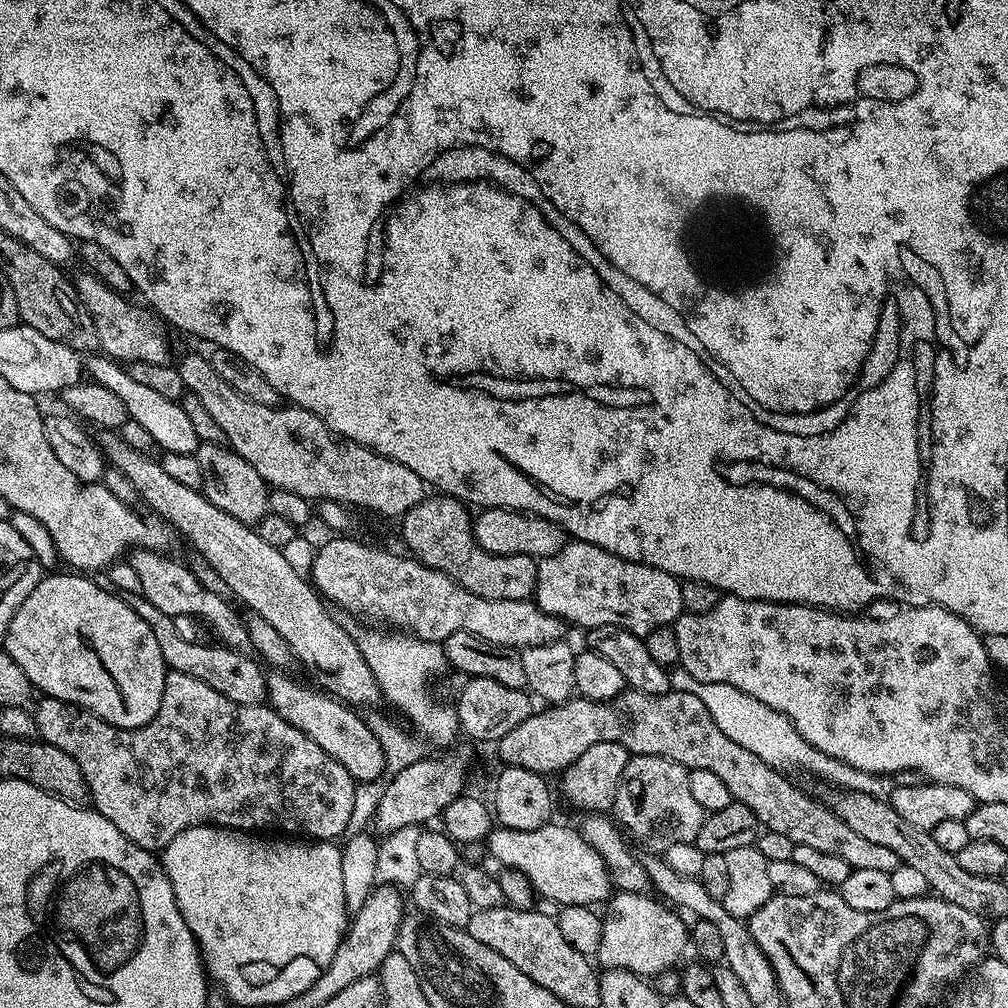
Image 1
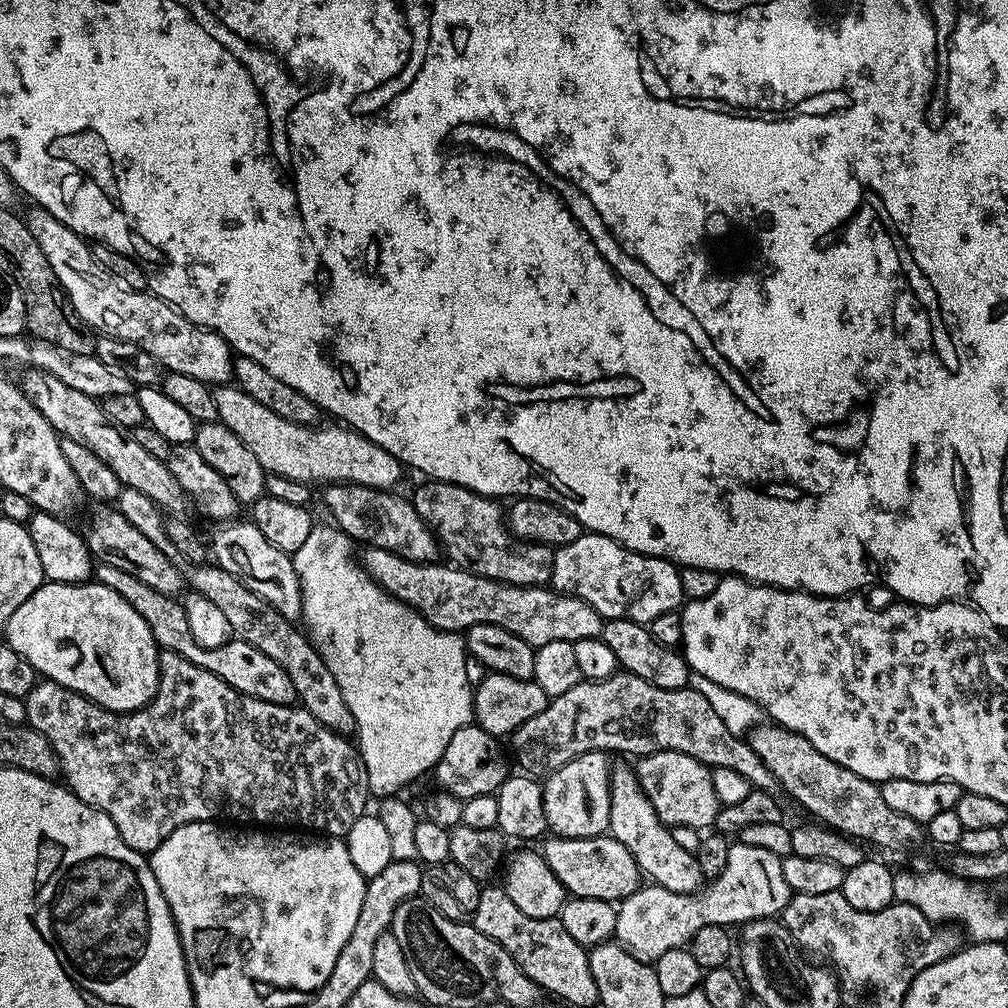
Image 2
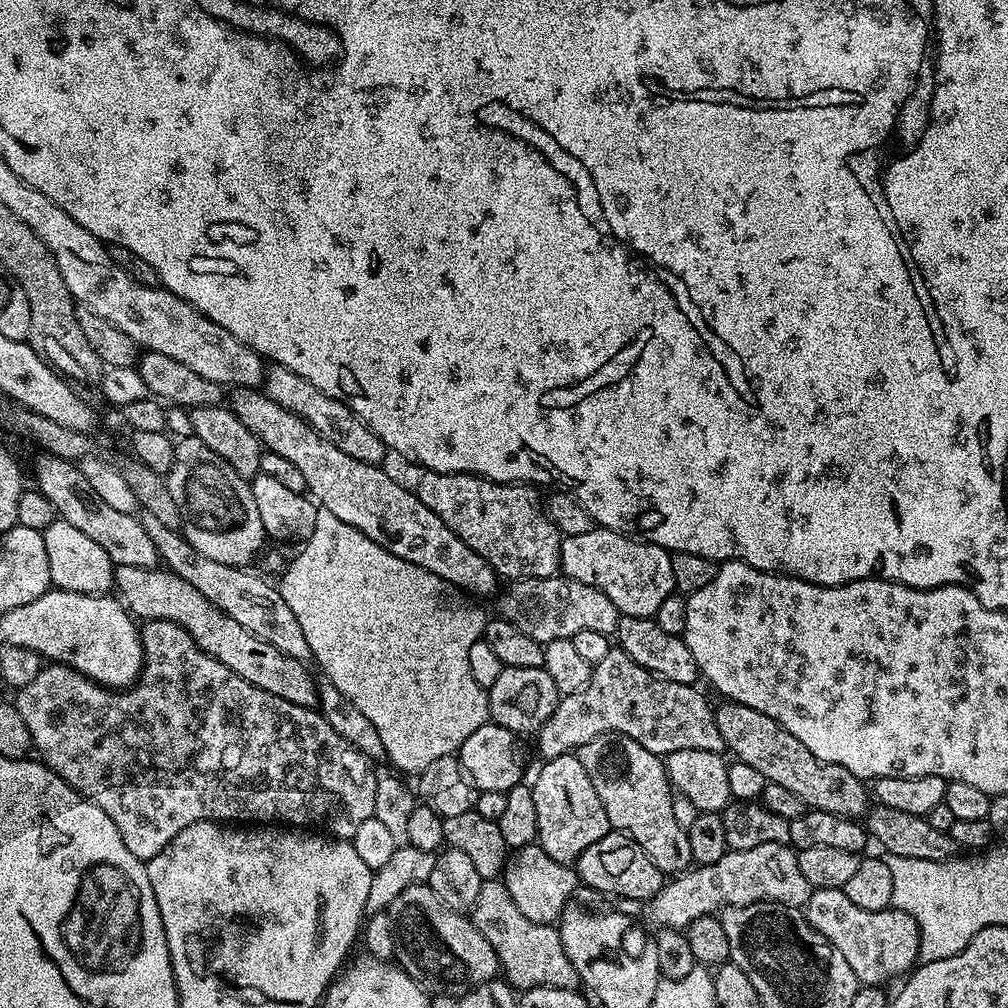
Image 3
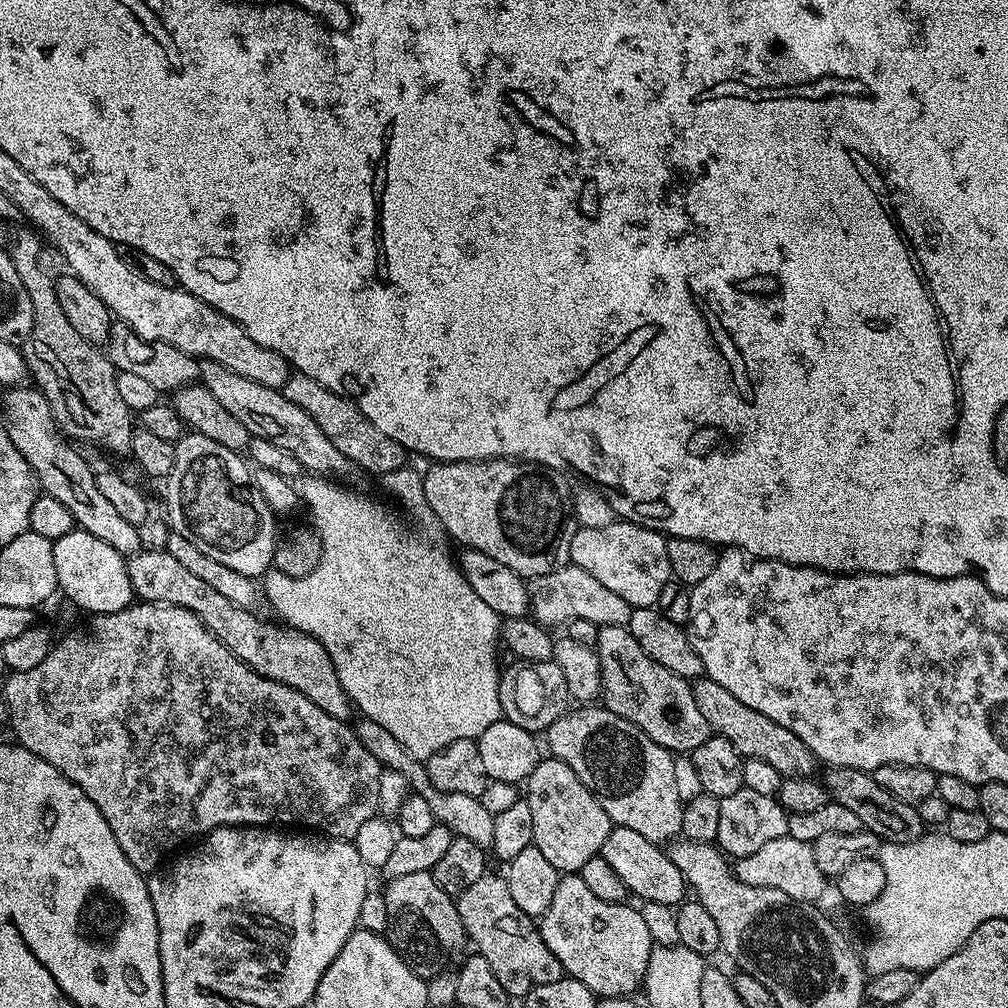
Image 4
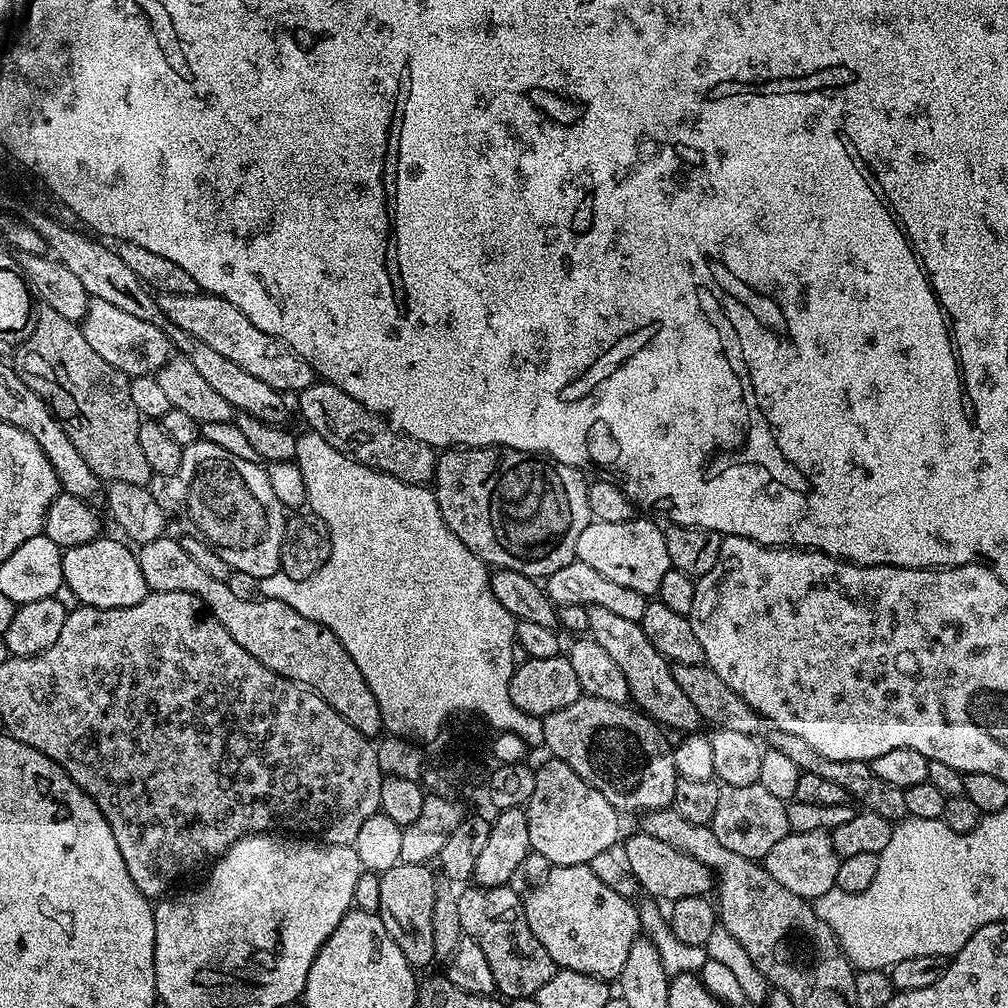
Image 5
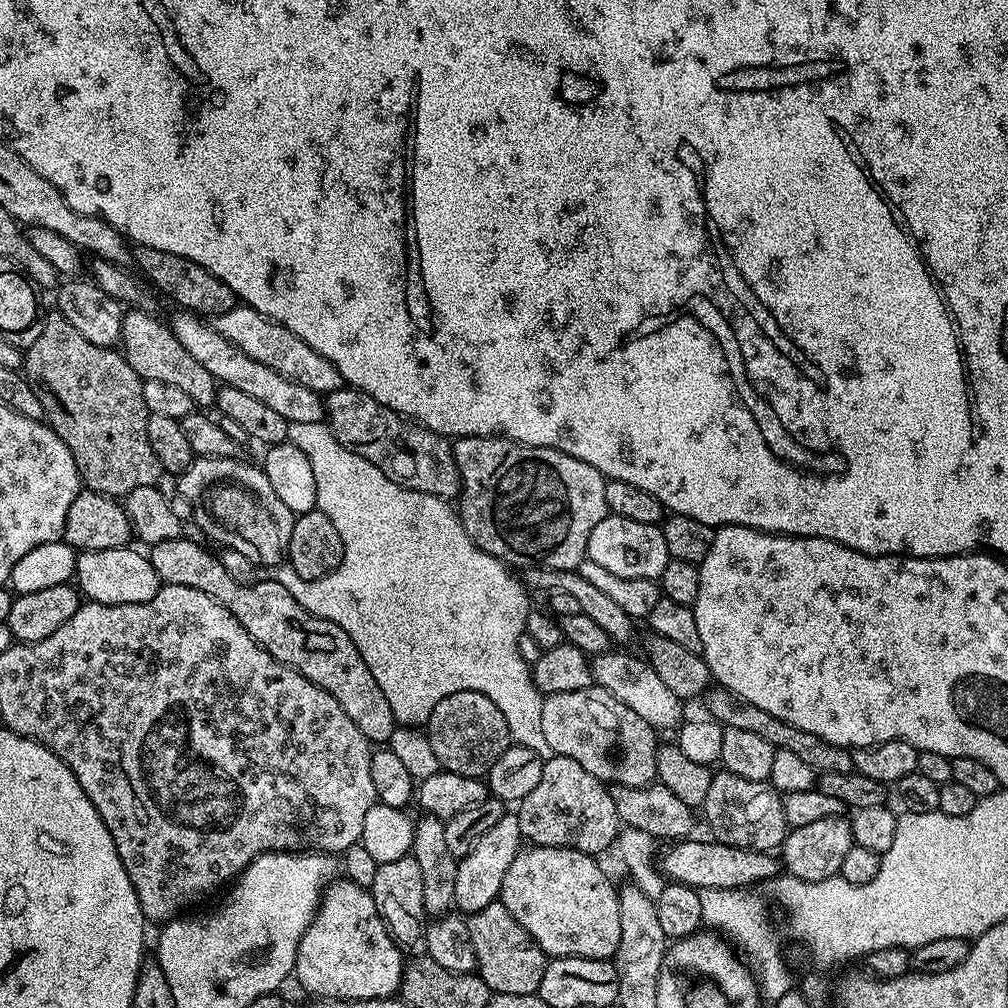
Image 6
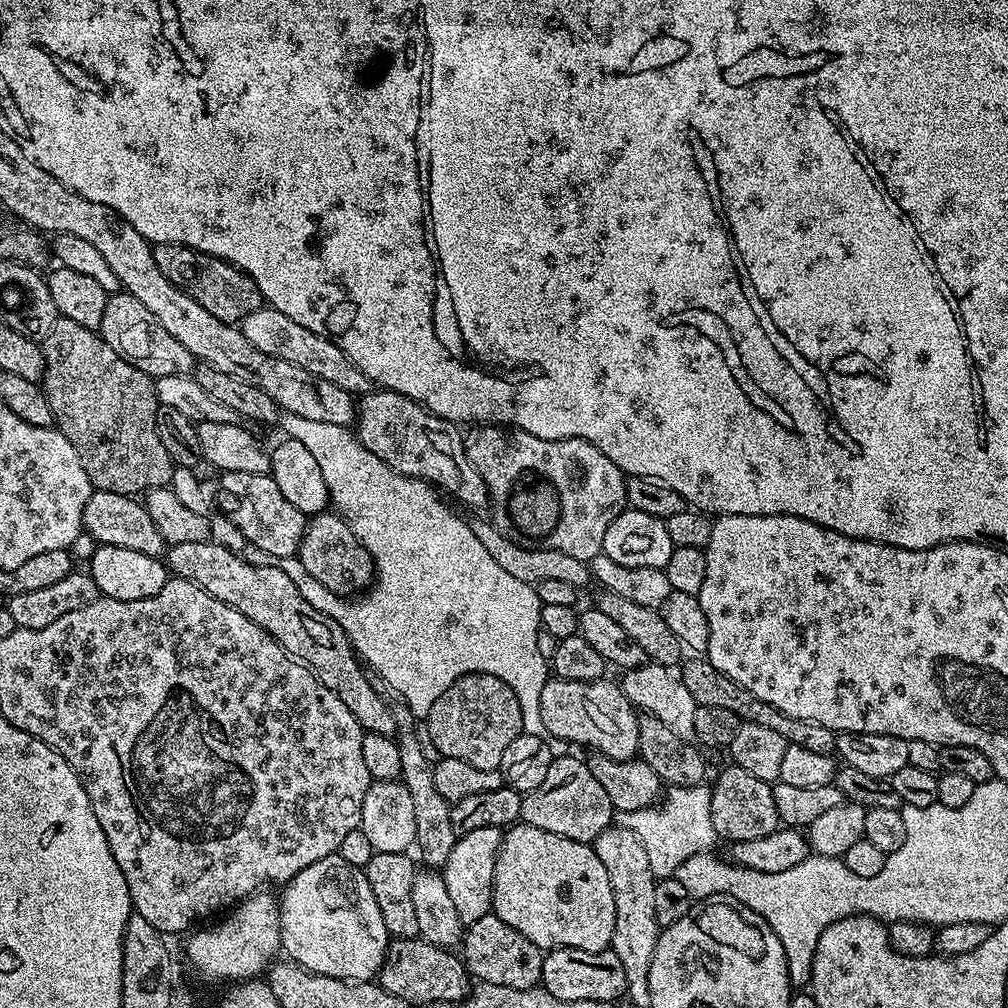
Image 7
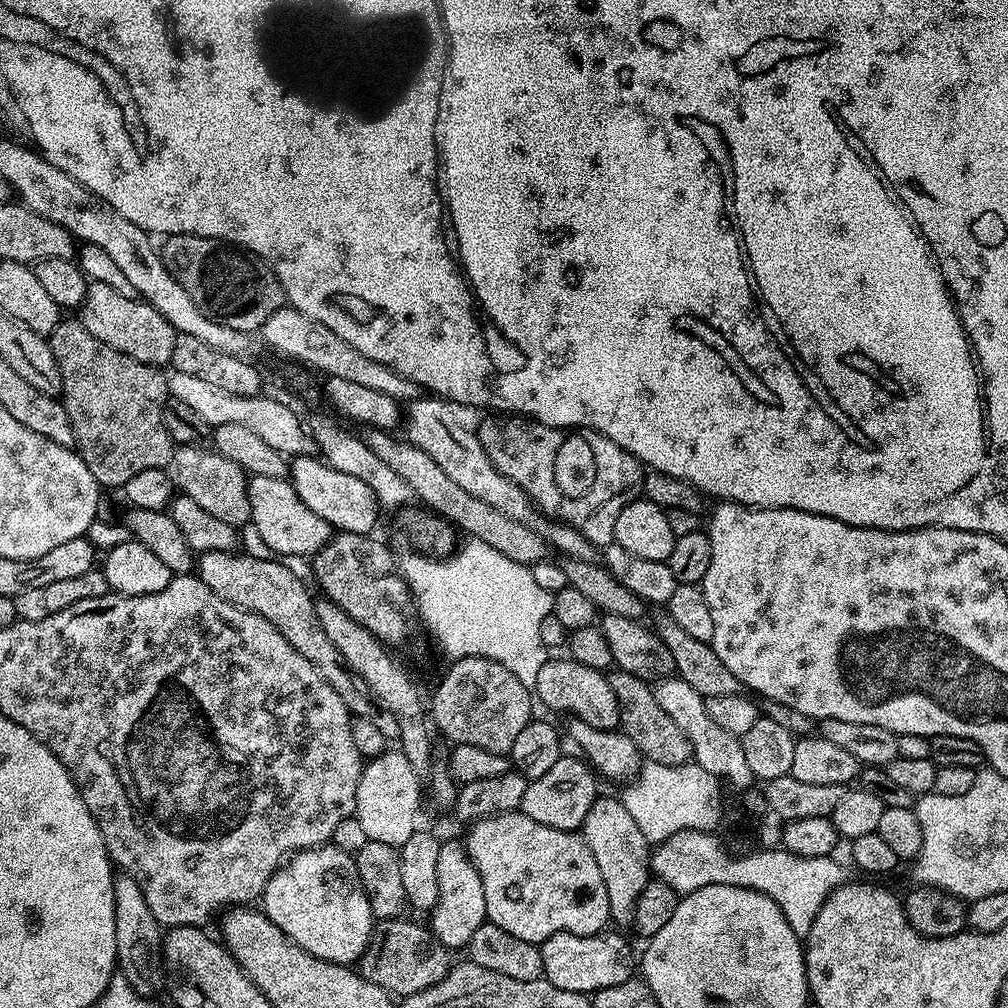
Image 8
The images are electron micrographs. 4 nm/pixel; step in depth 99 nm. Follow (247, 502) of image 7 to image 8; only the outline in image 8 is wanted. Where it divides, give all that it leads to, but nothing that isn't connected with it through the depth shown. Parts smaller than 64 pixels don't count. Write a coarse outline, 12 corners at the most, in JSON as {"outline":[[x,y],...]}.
{"outline":[[252,476],[251,527],[269,553],[311,558],[334,535],[288,478]]}

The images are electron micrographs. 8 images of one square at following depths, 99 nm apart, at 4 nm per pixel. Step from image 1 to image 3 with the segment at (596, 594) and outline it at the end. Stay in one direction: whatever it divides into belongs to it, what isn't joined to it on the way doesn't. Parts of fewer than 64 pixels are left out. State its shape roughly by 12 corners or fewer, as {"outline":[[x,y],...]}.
{"outline":[[599,526],[563,537],[560,572],[621,616],[655,617],[673,553]]}

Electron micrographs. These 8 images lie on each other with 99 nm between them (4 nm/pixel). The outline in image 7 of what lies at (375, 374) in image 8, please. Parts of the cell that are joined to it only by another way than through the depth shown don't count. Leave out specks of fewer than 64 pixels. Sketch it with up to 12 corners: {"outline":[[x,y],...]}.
{"outline":[[282,310],[238,325],[262,354],[353,394],[374,385],[334,342]]}

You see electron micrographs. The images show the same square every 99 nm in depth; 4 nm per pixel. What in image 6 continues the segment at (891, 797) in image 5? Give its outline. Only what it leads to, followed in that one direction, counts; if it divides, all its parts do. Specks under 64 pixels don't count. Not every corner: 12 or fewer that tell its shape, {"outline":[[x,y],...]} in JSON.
{"outline":[[707,693],[707,715],[798,754],[820,772],[853,771],[852,752],[758,706]]}

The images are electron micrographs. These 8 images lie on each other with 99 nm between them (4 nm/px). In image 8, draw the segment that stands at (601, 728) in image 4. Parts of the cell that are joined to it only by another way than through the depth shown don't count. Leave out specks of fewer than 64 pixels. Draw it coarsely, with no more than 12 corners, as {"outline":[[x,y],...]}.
{"outline":[[545,659],[534,696],[552,712],[620,728],[604,672]]}

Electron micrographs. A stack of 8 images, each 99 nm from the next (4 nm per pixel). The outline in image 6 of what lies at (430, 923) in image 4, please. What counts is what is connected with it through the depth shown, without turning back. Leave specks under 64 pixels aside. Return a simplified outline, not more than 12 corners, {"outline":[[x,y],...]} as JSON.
{"outline":[[411,856],[376,865],[378,914],[405,953],[428,947],[422,869]]}

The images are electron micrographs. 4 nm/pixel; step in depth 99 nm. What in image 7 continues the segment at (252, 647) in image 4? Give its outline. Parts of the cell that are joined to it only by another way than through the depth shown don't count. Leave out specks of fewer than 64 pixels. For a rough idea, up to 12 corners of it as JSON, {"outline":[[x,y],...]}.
{"outline":[[209,538],[166,567],[262,626],[365,732],[395,737],[338,622],[272,562]]}

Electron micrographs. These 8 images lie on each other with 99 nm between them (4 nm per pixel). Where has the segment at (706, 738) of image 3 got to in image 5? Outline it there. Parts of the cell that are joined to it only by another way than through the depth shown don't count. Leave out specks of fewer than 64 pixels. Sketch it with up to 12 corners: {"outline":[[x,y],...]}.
{"outline":[[597,604],[591,639],[626,674],[631,703],[665,729],[702,724],[639,620]]}

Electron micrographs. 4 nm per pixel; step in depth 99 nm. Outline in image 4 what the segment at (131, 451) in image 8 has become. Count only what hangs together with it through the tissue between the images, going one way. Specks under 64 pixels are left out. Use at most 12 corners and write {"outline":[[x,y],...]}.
{"outline":[[41,237],[8,257],[30,294],[22,348],[61,433],[127,457],[116,367],[62,314]]}

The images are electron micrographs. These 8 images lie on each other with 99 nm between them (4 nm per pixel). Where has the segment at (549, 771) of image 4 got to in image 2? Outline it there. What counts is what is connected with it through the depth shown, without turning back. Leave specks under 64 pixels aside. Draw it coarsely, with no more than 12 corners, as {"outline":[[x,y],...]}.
{"outline":[[609,753],[568,760],[543,781],[548,832],[608,832]]}

